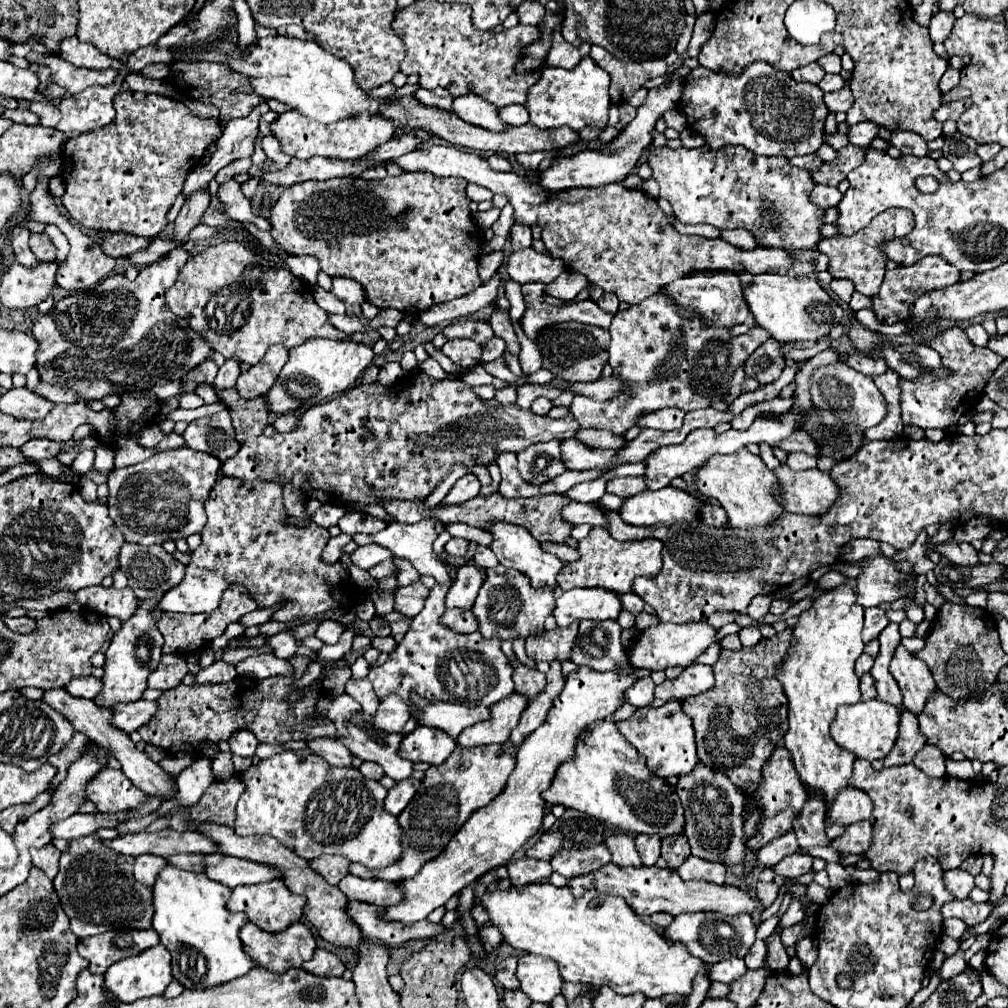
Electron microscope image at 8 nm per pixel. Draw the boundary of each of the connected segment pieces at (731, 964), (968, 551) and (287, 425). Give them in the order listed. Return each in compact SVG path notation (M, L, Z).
M739 957L723 959L711 967L711 981L721 981L721 983L733 983L739 977L743 977L747 971L745 961Z
M953 539L941 543L935 547L943 557L947 557L949 561L953 561L955 565L963 565L963 567L973 567L979 563L979 551L971 545L971 543L957 543Z
M285 413L285 415L279 415L275 421L273 421L273 427L279 431L279 433L287 433L287 431L293 431L299 423L299 417L293 415L293 413Z

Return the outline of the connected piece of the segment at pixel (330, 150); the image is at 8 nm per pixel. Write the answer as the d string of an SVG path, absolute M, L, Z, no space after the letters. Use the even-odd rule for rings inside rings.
M287 111L279 115L275 123L271 123L271 133L281 143L283 153L297 159L309 159L315 155L335 157L335 159L359 159L369 151L373 151L375 147L389 141L395 135L395 125L391 119L385 119L381 115L367 115L367 113L361 113L355 119L323 125L313 119L307 119L299 111Z

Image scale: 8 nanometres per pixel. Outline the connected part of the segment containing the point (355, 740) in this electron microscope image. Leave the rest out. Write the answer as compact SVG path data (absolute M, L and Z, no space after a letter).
M347 693L339 695L339 697L321 697L317 703L317 713L331 719L337 727L337 737L339 741L357 757L361 757L363 761L373 761L379 763L385 771L385 775L389 775L395 781L403 781L409 779L413 775L413 763L409 759L399 757L399 743L403 737L399 735L381 735L379 737L379 729L373 725L373 719L363 713L361 705Z

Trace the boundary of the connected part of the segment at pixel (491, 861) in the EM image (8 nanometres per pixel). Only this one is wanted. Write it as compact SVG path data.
M579 667L575 673L567 675L565 687L553 701L553 709L547 713L543 727L529 735L519 747L515 757L517 767L509 775L503 793L499 793L487 807L481 807L475 811L475 815L471 815L471 819L467 819L457 835L451 837L443 855L425 863L415 877L401 881L405 901L395 907L387 907L383 919L401 921L407 925L427 919L431 911L445 905L463 887L475 883L487 871L507 865L513 853L541 829L545 817L545 799L541 793L551 787L559 763L575 757L579 735L587 731L591 723L613 715L625 703L625 689L637 681L639 677L635 673L591 671L589 667Z

